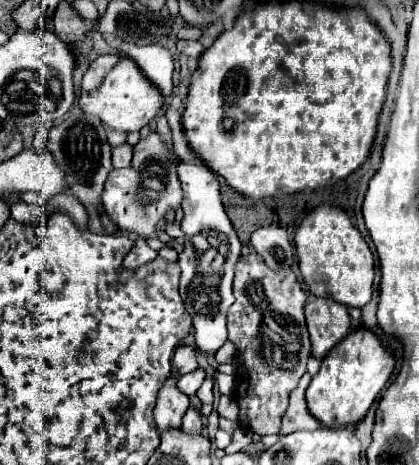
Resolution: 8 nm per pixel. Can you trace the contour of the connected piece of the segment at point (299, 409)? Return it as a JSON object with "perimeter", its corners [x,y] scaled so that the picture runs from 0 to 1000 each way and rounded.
{"perimeter":[[[728,802],[718,811],[709,837],[695,845],[695,867],[690,867],[690,880],[675,892],[675,914],[671,914],[666,935],[685,935],[685,931],[699,931],[699,927],[714,927],[714,923],[747,927],[747,923],[761,923],[766,918],[766,910],[733,880],[728,837],[733,837],[737,819],[742,819],[742,806]]]}

